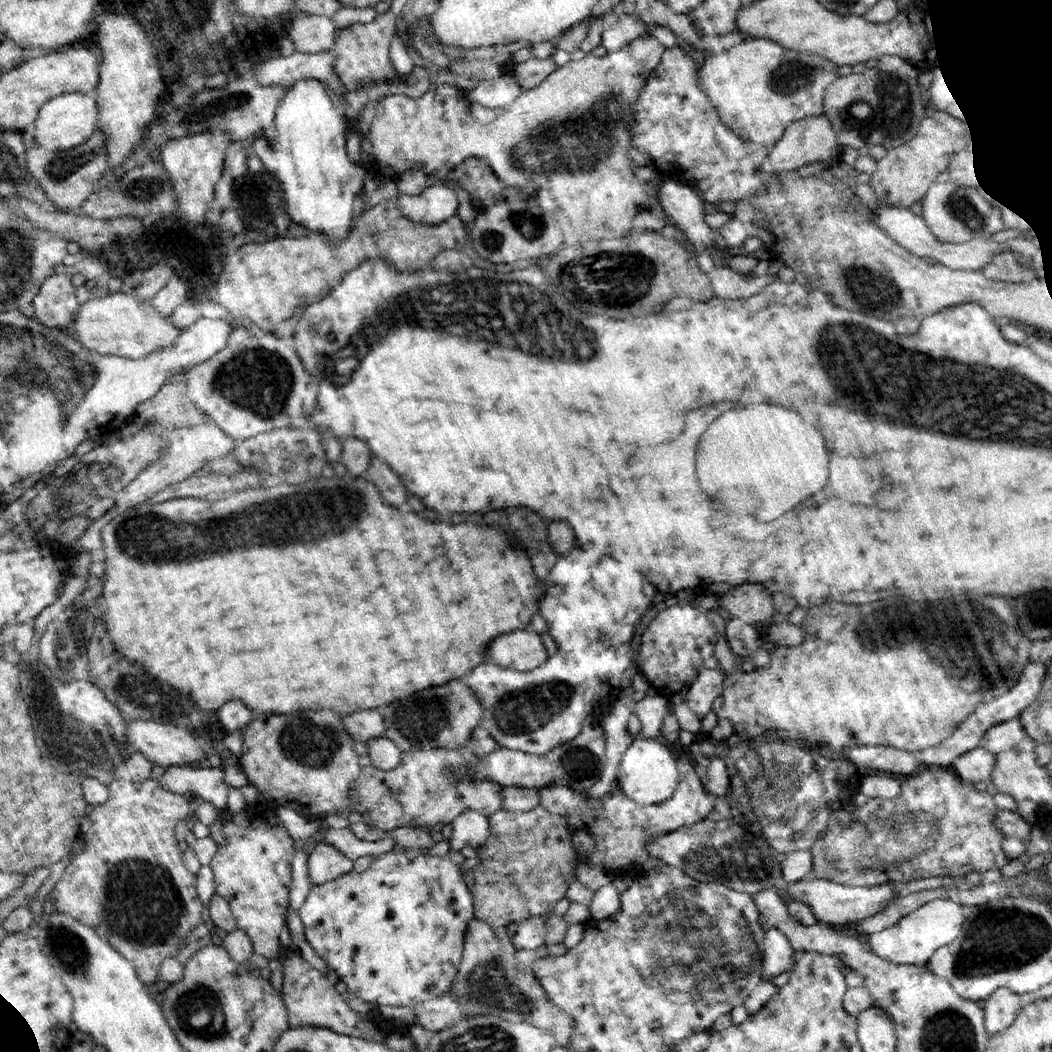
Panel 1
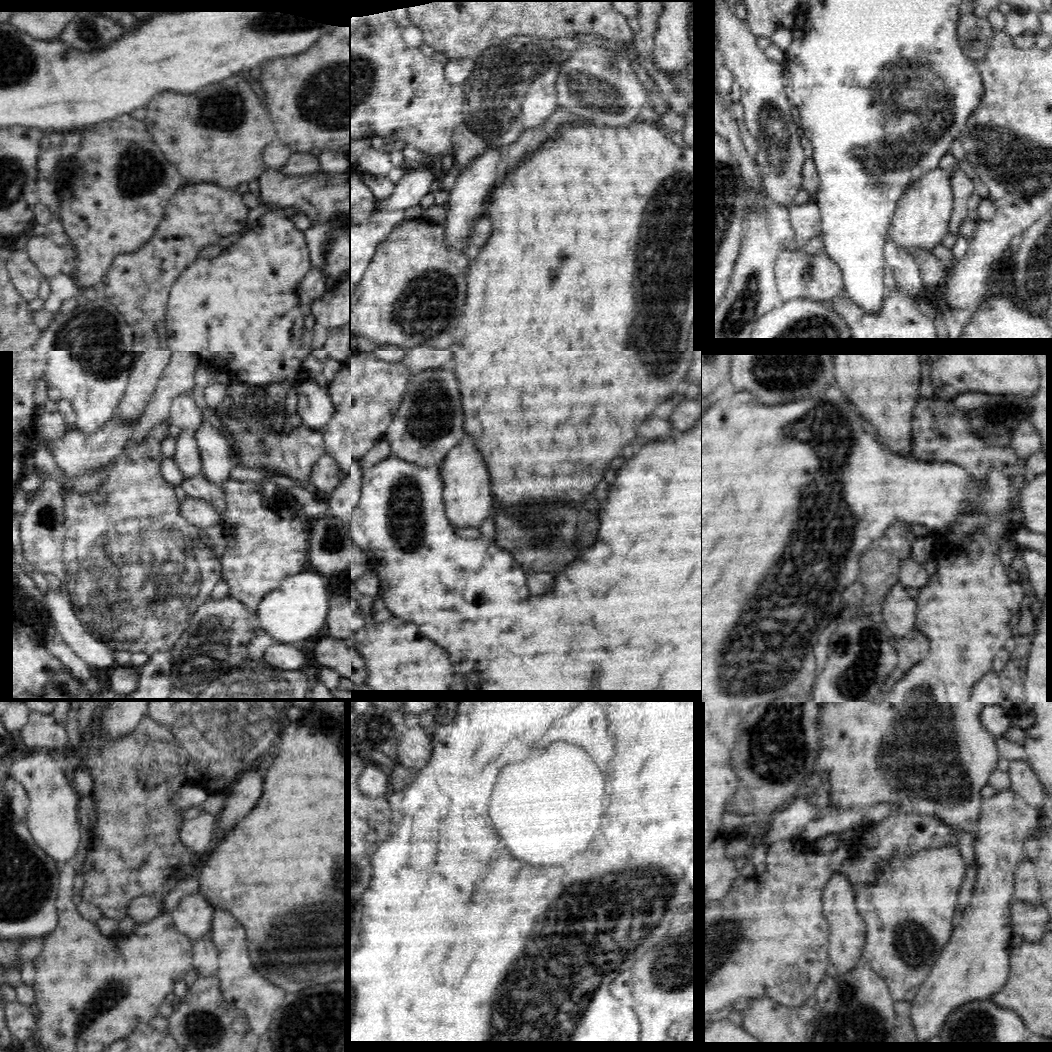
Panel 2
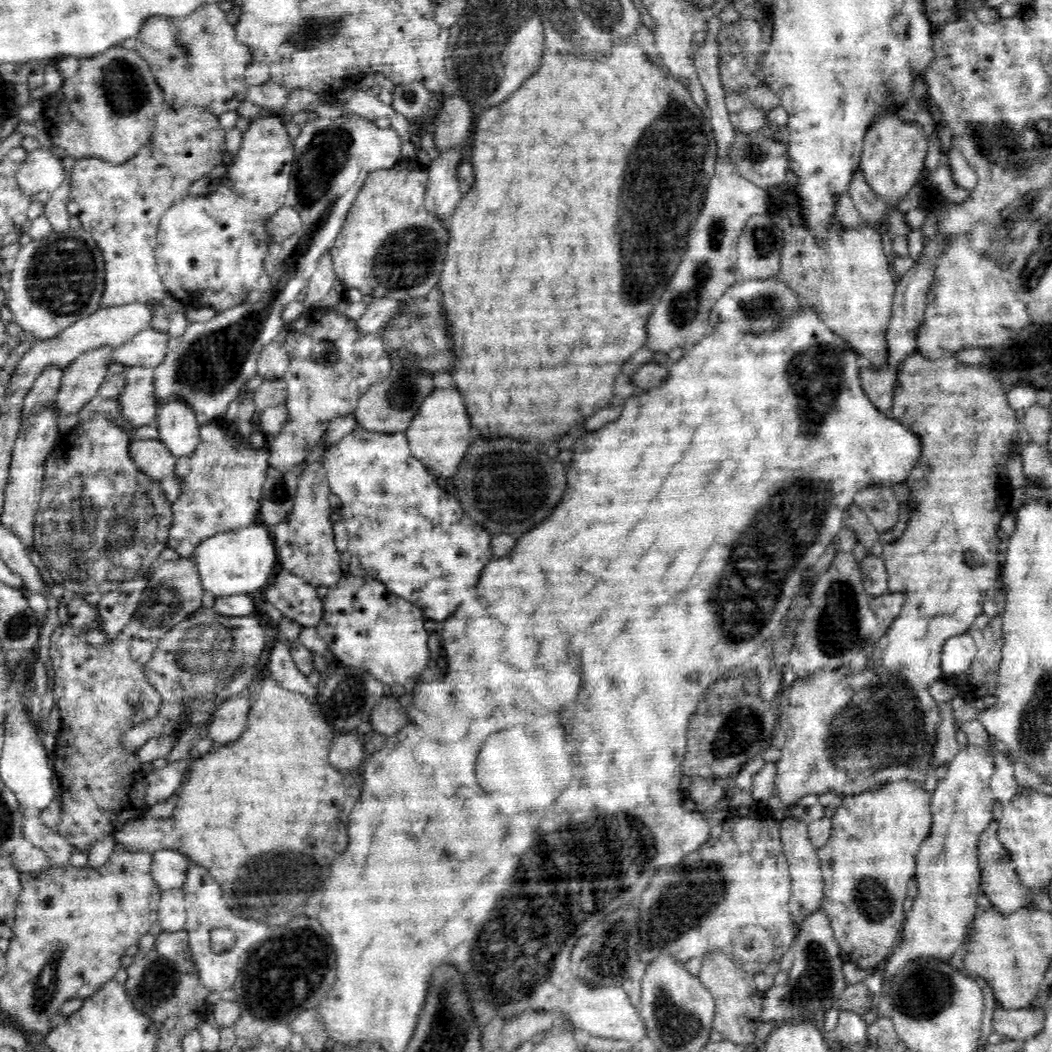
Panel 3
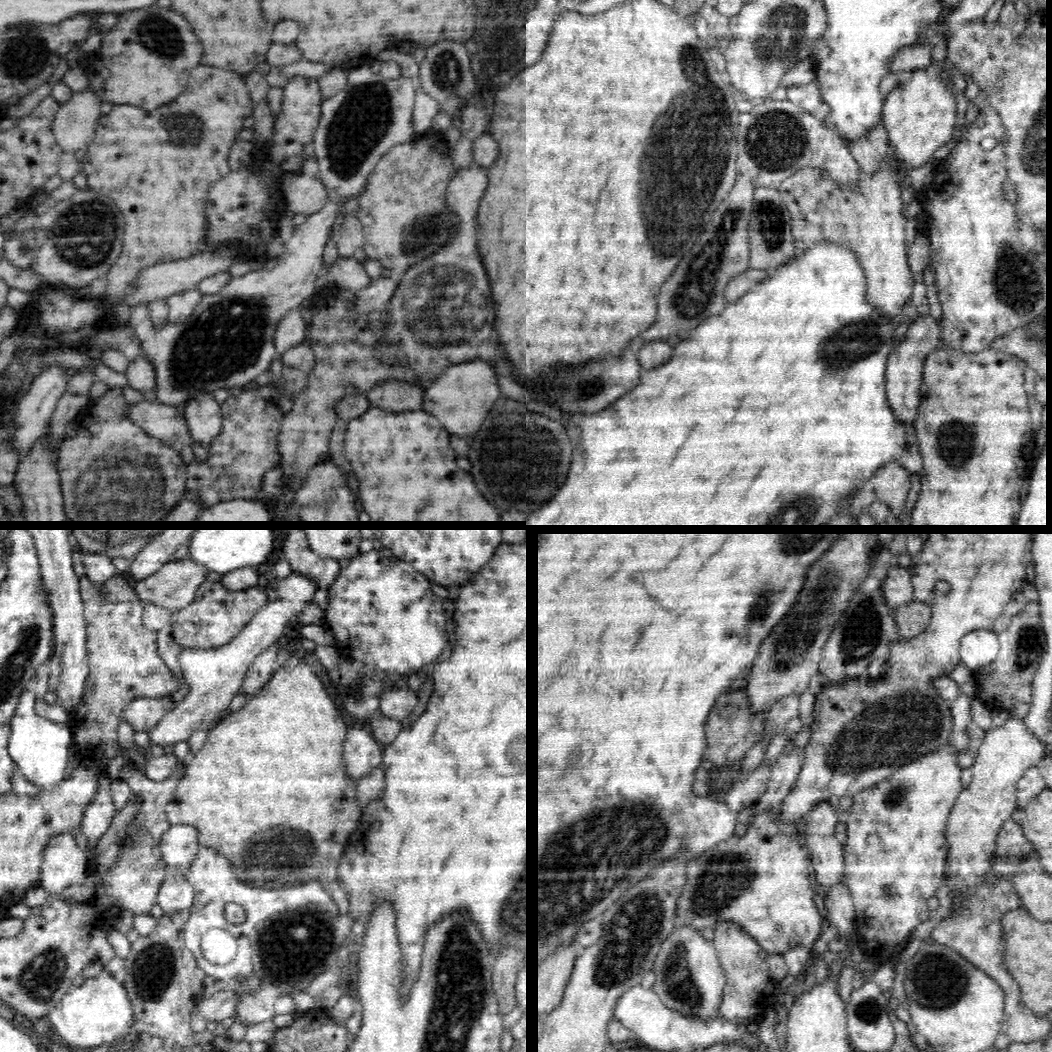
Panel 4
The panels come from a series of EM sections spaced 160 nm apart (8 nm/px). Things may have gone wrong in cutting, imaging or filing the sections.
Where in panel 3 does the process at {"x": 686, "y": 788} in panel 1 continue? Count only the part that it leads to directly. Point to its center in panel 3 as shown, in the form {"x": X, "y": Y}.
{"x": 223, "y": 494}

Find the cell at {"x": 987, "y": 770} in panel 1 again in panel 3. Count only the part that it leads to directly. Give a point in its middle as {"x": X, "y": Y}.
{"x": 169, "y": 867}

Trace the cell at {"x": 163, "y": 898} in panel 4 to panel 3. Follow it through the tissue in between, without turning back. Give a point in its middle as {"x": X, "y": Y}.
{"x": 172, "y": 917}

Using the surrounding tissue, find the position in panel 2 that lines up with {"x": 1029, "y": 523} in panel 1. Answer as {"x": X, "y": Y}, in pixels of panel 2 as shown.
{"x": 398, "y": 1027}

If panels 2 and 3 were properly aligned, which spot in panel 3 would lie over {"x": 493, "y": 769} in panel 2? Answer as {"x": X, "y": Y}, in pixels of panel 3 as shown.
{"x": 469, "y": 725}

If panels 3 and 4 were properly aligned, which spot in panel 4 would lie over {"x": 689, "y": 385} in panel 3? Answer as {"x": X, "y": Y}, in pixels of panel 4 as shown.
{"x": 706, "y": 364}

